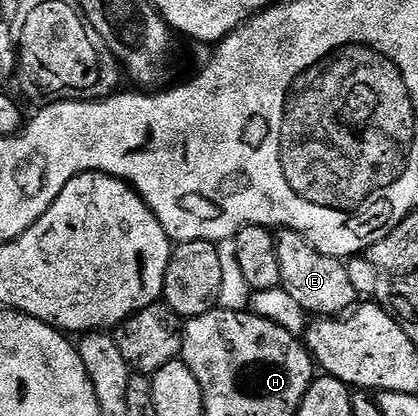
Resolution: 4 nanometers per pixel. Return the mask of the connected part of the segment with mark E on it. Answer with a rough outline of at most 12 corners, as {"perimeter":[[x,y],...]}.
{"perimeter":[[290,228],[276,236],[280,286],[314,318],[359,303],[339,257]]}

